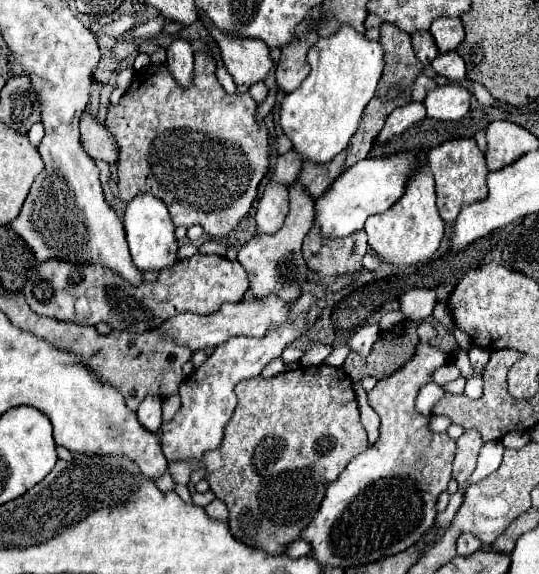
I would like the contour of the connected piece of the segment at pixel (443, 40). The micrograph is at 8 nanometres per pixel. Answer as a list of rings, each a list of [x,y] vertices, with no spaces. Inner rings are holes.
[[[441,16],[437,18],[431,28],[429,28],[431,36],[435,38],[435,44],[441,52],[451,52],[459,46],[459,42],[465,38],[463,32],[463,24],[459,18],[449,18],[449,16]]]

